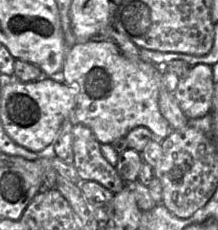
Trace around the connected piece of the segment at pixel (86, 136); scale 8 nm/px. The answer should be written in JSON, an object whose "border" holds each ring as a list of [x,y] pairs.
{"border":[[[75,123],[72,129],[74,167],[80,182],[95,181],[112,193],[119,193],[126,183],[119,176],[101,152],[101,144],[92,130],[80,123]]]}

